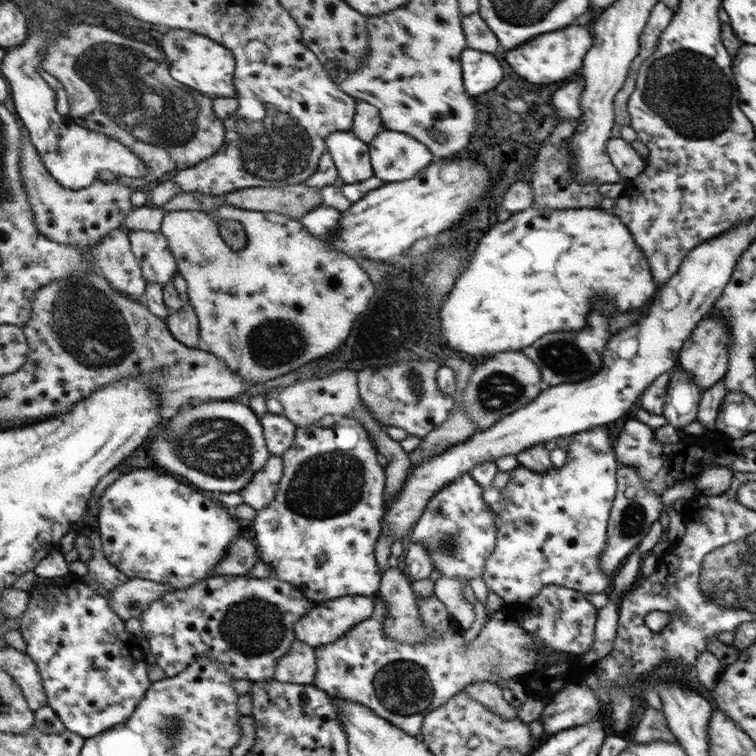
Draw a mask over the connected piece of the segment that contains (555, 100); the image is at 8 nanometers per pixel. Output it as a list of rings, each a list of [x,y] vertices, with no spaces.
[[[578,76],[573,78],[570,83],[566,83],[556,94],[552,95],[552,106],[555,106],[558,120],[565,118],[579,118],[583,114],[581,108],[581,98],[586,88],[586,80]]]

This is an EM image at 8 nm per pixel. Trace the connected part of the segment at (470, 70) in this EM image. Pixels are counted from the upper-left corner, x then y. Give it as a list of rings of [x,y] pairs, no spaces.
[[[470,46],[462,52],[462,72],[464,88],[472,96],[496,88],[504,78],[502,66],[493,53],[472,50]]]

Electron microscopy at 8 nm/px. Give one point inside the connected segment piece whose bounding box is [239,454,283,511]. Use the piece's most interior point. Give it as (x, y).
(263, 489)

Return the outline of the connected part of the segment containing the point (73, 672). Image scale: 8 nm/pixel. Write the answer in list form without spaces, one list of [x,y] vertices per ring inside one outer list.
[[[70,574],[55,579],[37,576],[30,590],[30,594],[31,601],[28,610],[25,612],[22,620],[20,620],[20,632],[28,644],[27,653],[32,655],[32,658],[39,664],[44,684],[47,687],[50,705],[56,709],[60,718],[66,723],[67,728],[72,732],[81,734],[84,738],[91,739],[115,726],[127,723],[128,720],[135,715],[140,703],[146,698],[148,691],[151,690],[151,686],[153,685],[152,652],[149,653],[148,648],[144,648],[144,644],[140,643],[140,635],[136,636],[136,632],[132,632],[132,630],[128,628],[127,621],[123,620],[123,616],[120,616],[120,613],[115,611],[115,608],[111,605],[111,602],[108,601],[108,598],[104,598],[103,594],[100,594],[98,590],[92,588],[88,582],[76,575]]]

